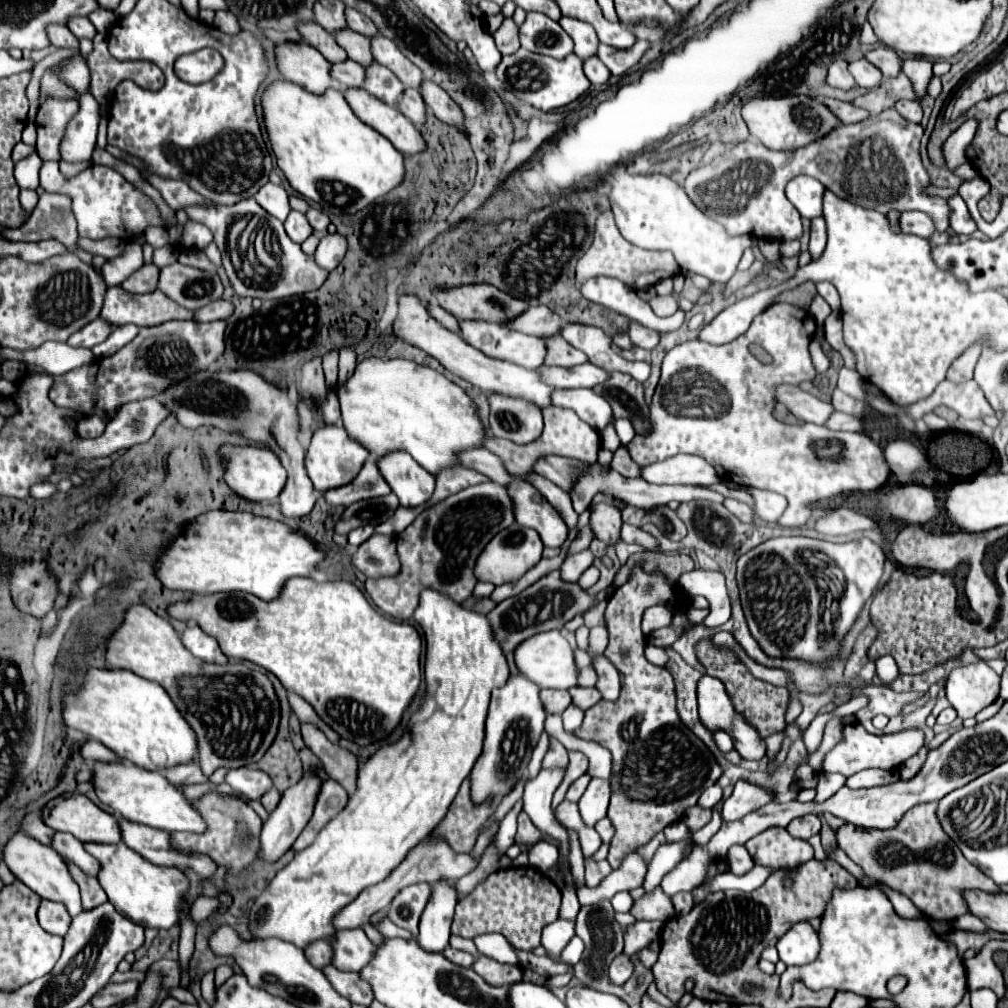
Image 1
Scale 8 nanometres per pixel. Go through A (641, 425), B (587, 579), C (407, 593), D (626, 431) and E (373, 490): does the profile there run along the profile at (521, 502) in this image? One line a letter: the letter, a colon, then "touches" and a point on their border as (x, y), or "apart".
A: apart
B: apart
C: touches (512, 504)
D: apart
E: apart

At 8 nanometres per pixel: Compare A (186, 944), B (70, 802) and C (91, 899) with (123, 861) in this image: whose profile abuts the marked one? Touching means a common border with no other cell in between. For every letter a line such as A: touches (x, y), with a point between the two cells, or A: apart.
A: touches (181, 914)
B: touches (102, 843)
C: touches (102, 888)

